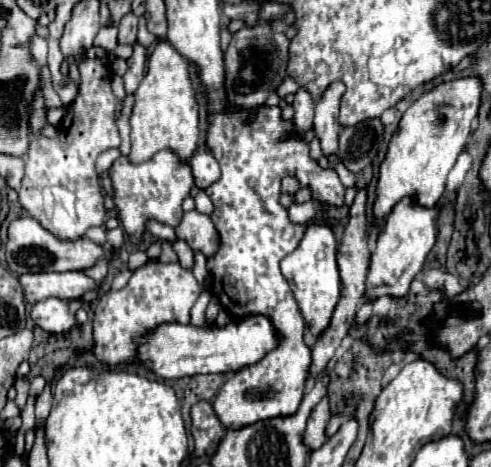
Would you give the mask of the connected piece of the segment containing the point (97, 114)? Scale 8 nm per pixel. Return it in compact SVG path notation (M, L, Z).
M80 59L80 89L76 99L72 101L72 107L68 107L68 113L62 119L62 125L58 125L58 135L54 139L44 141L32 141L28 159L26 159L26 177L22 179L22 187L18 191L18 203L24 211L28 211L30 217L34 217L46 231L54 233L62 241L76 241L78 237L84 237L90 227L102 227L106 219L104 199L98 189L98 177L96 177L96 157L112 147L120 147L120 135L116 127L116 97L110 89L110 67L102 63L100 59Z

